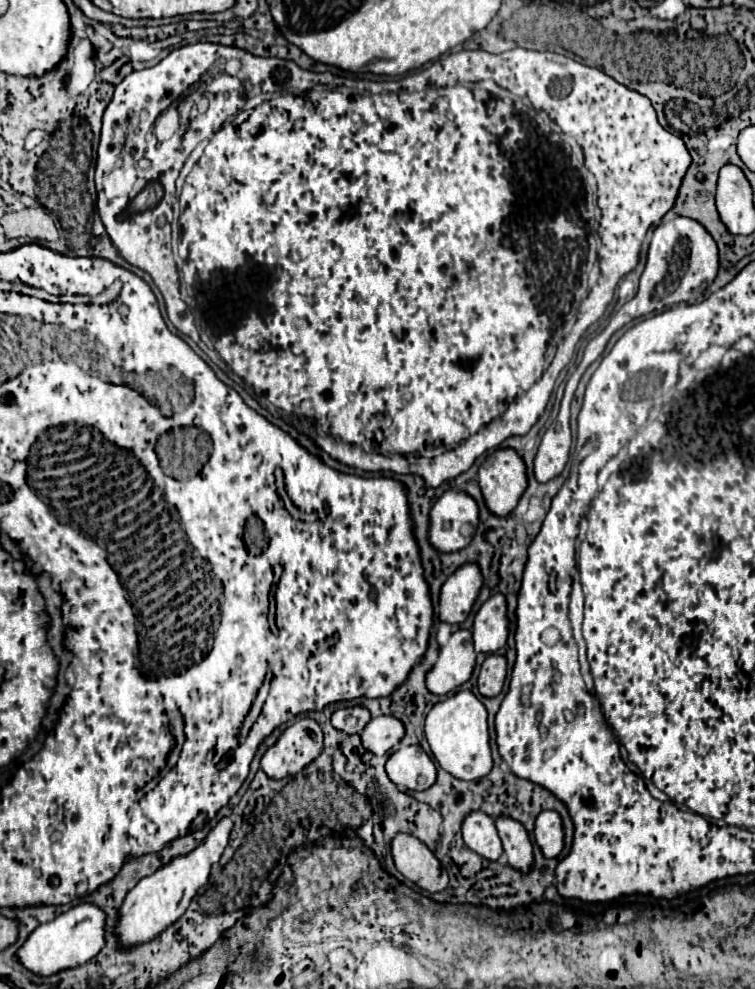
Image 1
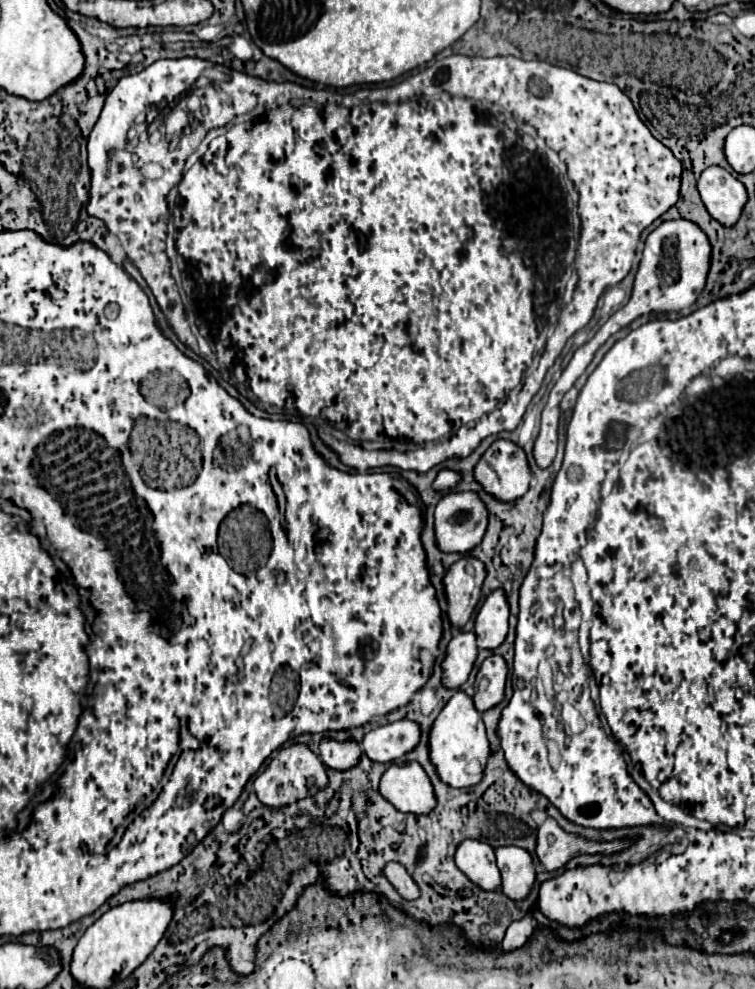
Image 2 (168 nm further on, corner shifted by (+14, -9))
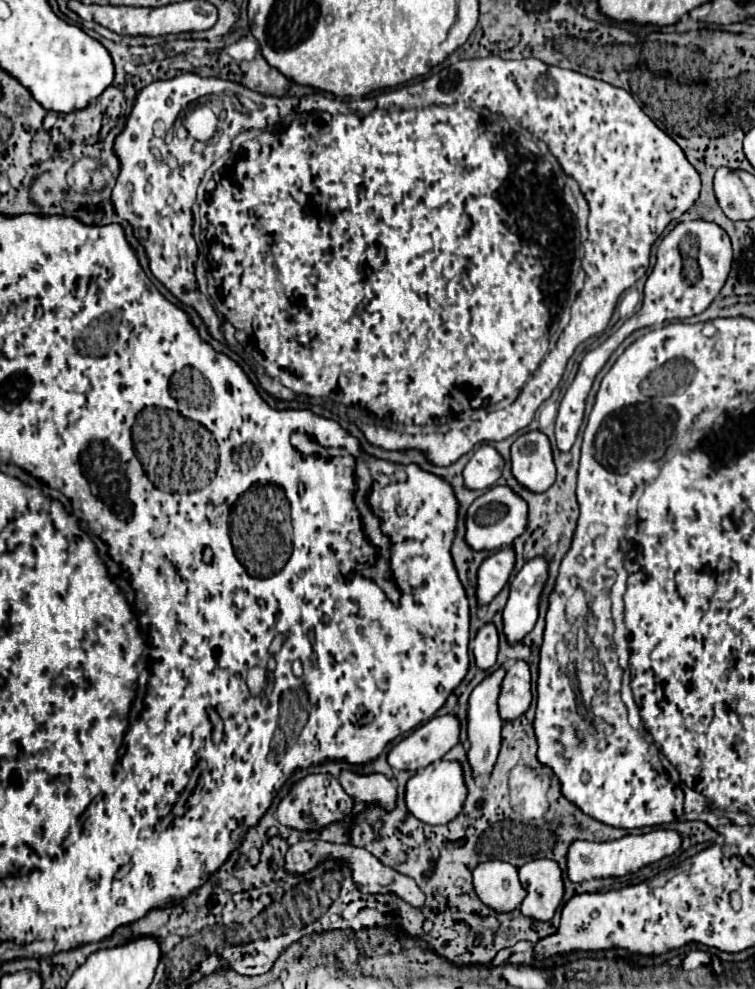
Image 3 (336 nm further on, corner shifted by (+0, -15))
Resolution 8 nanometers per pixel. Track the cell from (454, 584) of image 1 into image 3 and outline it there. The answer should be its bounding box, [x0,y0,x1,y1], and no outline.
[477,547,515,607]

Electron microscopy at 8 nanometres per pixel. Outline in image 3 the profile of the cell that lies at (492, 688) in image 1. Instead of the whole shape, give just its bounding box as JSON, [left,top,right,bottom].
[499,661,531,721]

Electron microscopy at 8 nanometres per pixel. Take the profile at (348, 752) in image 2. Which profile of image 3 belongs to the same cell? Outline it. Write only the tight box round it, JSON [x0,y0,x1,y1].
[339,769,395,807]

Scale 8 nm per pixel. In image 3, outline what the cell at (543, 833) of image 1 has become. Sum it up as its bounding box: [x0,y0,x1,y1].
[567,829,681,883]

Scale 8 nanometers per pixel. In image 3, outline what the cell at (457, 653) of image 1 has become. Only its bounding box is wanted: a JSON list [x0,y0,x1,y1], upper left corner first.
[473,623,499,671]

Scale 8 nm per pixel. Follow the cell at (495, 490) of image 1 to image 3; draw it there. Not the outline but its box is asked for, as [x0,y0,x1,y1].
[511,431,555,493]

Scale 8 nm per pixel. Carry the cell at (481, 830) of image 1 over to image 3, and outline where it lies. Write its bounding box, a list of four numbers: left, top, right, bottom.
[473,861,523,913]

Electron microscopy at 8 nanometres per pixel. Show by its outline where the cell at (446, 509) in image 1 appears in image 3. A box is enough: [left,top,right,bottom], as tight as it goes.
[465,487,527,551]

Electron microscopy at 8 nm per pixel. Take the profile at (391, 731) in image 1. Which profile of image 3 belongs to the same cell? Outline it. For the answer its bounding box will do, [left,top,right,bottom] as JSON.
[387,715,459,771]

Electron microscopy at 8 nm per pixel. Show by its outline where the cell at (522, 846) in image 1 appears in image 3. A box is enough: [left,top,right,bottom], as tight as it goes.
[519,859,563,921]

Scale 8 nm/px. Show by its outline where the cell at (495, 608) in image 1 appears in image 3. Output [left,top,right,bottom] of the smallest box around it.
[503,557,547,645]

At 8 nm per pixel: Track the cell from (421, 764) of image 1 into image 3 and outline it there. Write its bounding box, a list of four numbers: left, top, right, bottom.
[405,761,467,825]

